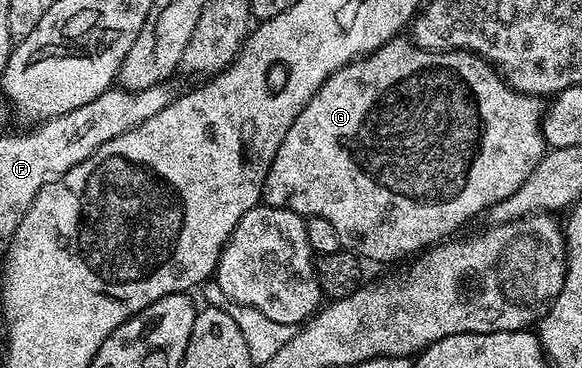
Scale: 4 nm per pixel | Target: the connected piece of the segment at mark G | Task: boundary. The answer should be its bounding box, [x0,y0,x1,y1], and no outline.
[262,38,545,264]

